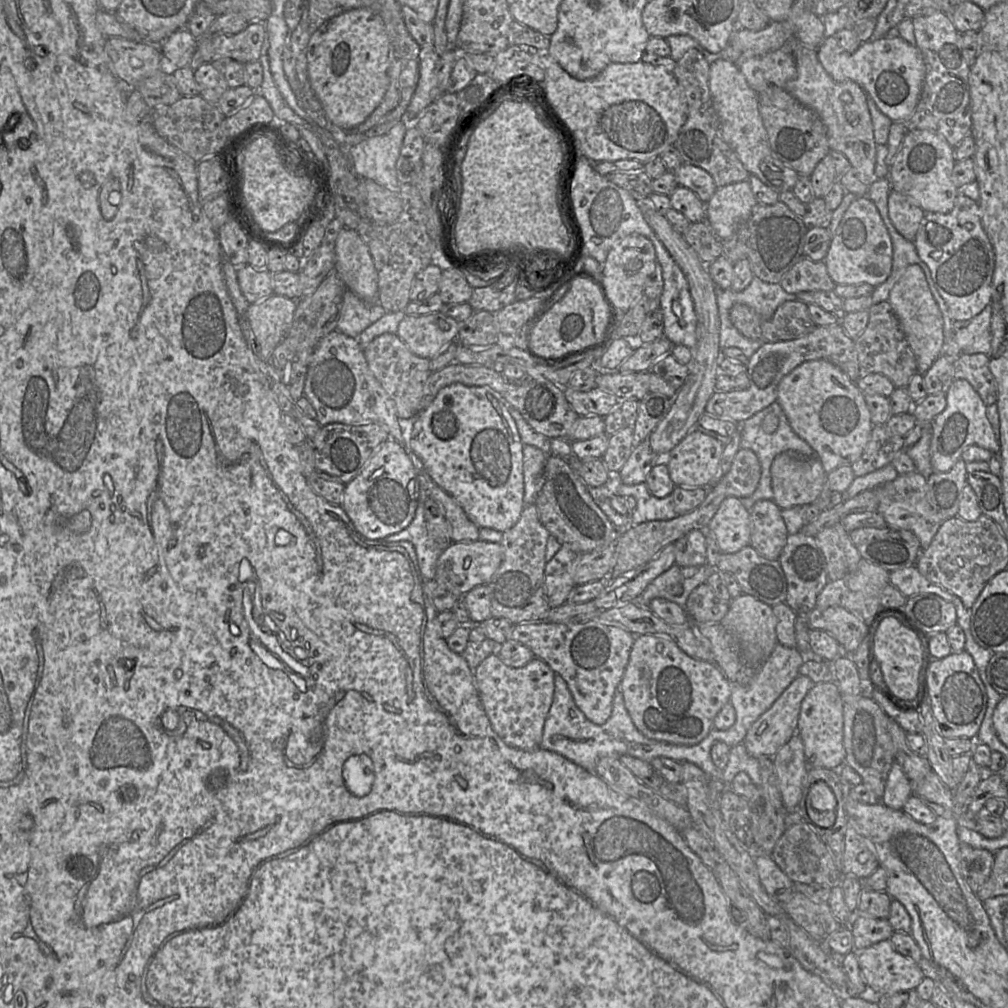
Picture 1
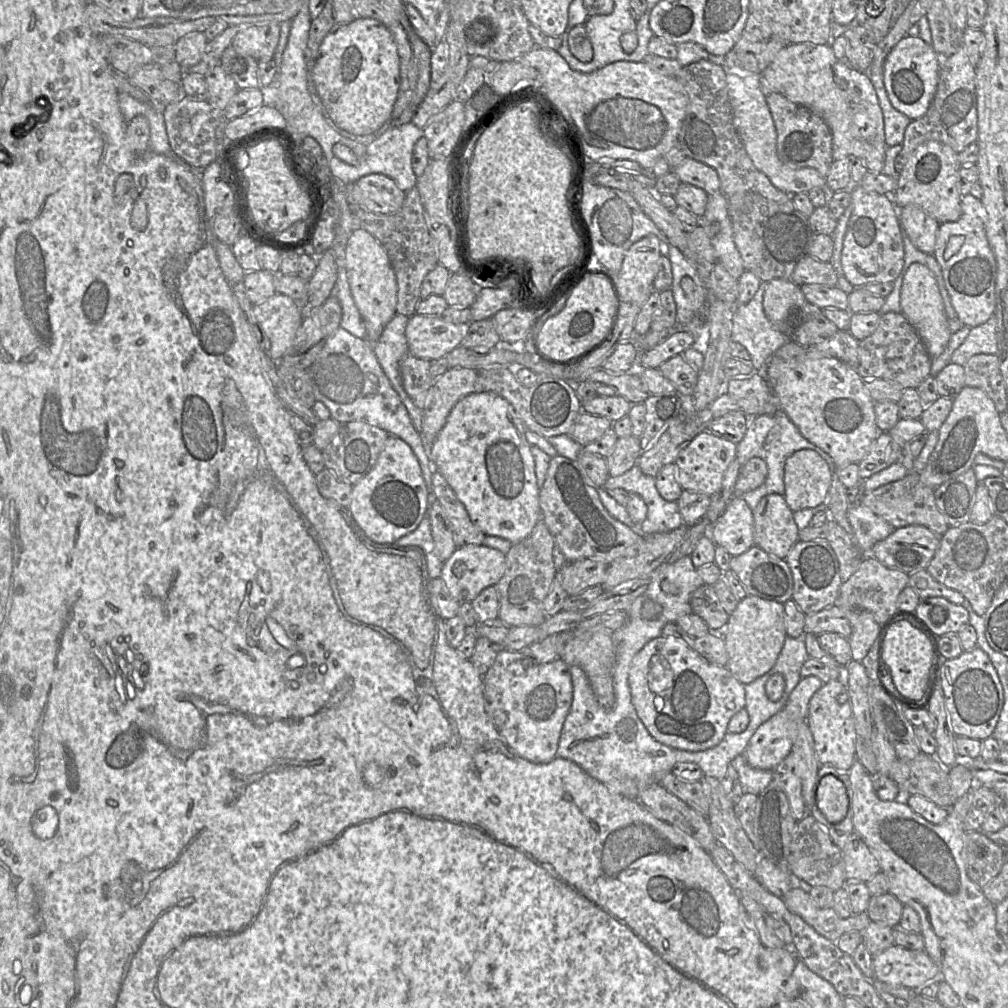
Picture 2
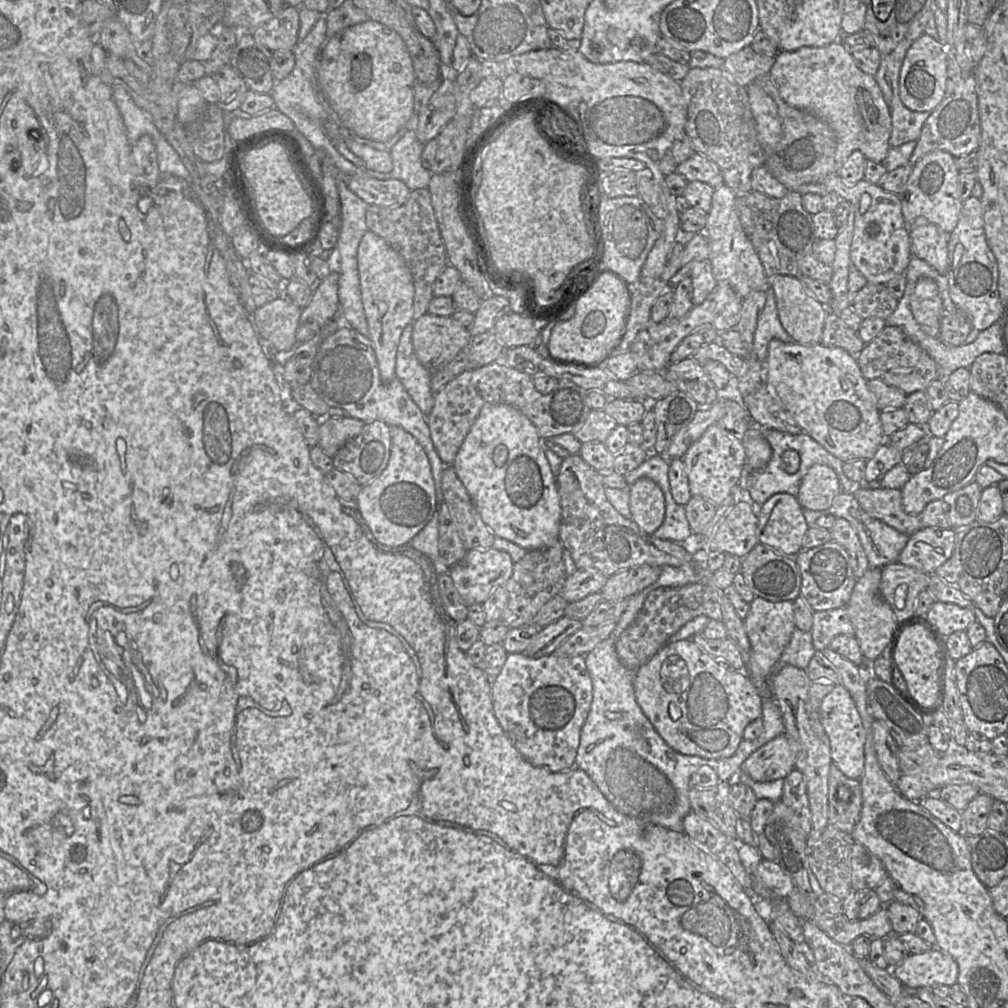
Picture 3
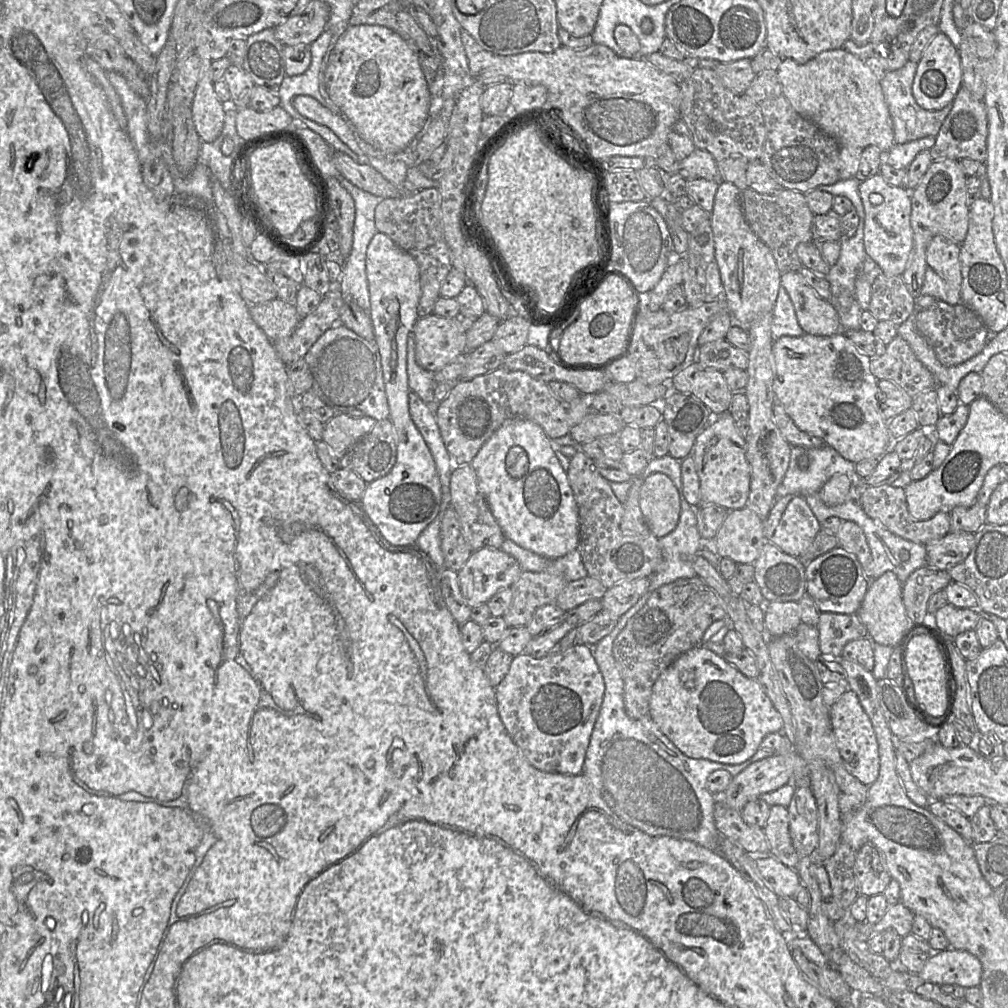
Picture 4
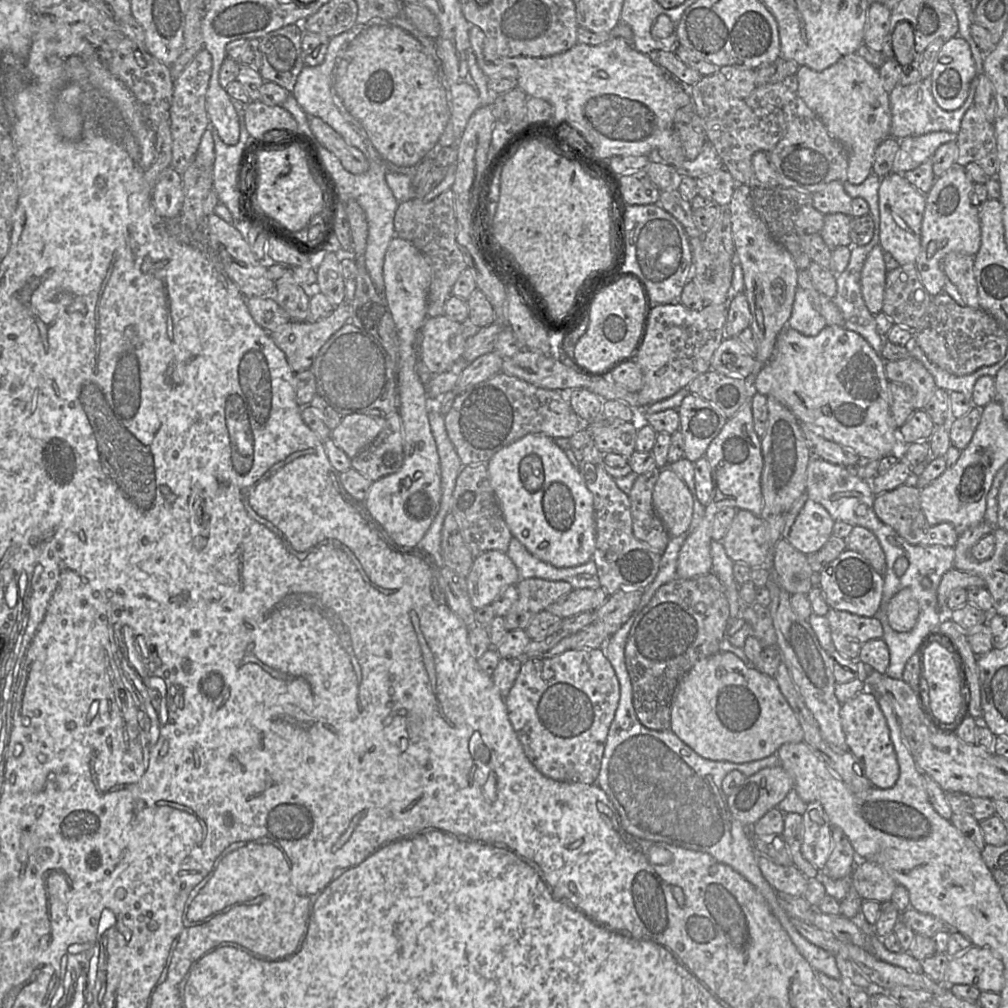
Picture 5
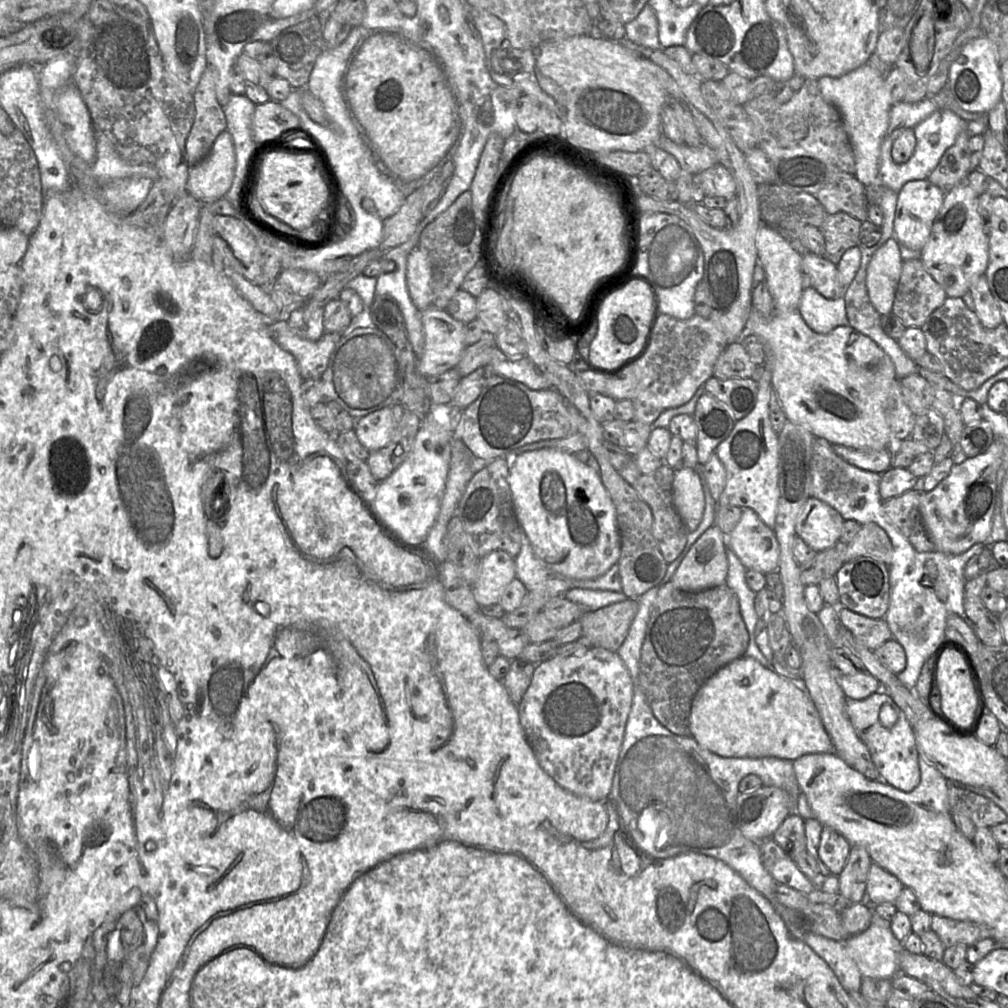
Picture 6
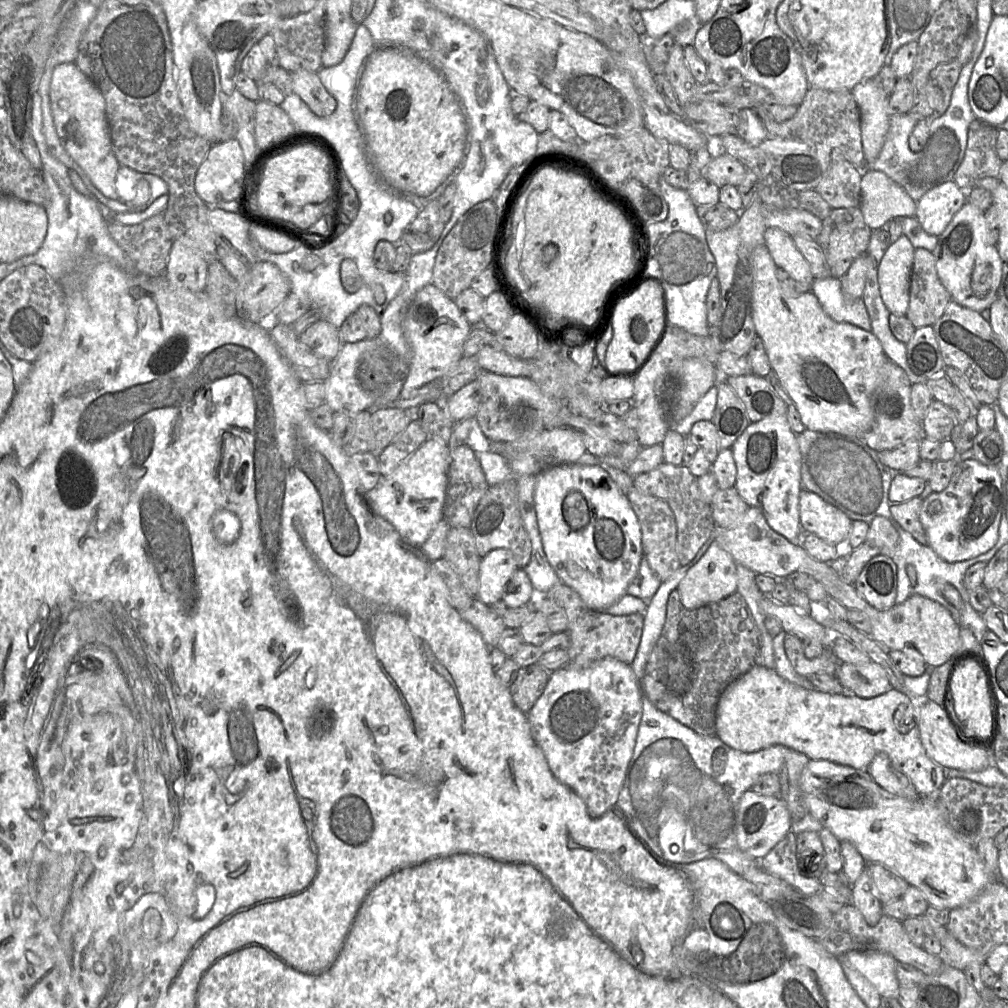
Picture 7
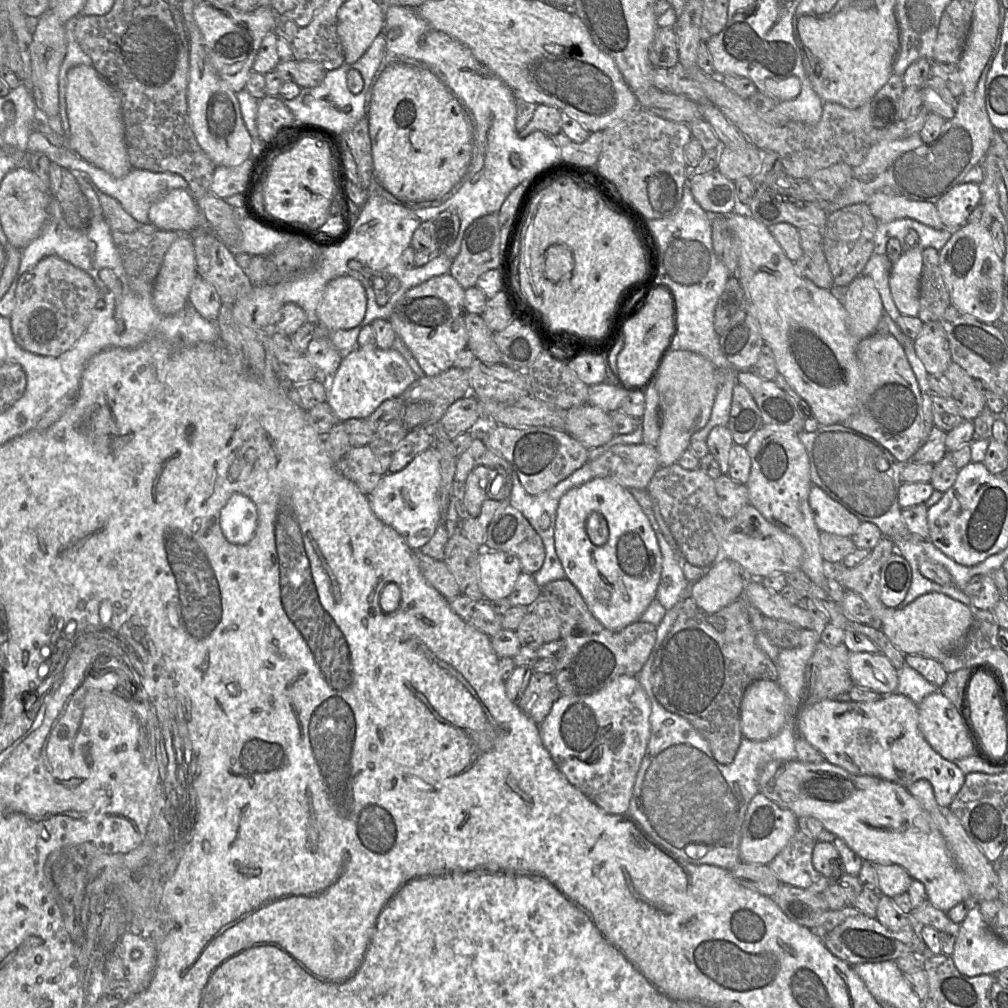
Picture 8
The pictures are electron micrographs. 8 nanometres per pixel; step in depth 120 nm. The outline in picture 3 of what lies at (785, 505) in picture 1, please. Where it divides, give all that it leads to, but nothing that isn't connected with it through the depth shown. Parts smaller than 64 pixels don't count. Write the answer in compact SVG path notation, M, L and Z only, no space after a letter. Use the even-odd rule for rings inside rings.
M815 464L803 477L796 498L803 509L825 510L840 493L835 471L827 465Z

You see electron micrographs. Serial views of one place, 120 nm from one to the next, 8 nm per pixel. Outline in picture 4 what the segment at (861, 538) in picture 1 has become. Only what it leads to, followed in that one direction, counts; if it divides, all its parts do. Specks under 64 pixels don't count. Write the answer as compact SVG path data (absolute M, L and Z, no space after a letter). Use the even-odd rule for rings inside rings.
M950 531L944 537L927 543L926 566L948 570L963 562L972 548L973 540L974 533Z

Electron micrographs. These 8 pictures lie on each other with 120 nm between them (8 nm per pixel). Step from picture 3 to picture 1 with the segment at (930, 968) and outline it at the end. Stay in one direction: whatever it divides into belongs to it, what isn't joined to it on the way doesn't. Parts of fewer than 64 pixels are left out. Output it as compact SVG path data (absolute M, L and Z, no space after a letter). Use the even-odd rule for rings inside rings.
M889 940L859 951L858 963L872 995L914 990L926 977L918 963L898 953Z

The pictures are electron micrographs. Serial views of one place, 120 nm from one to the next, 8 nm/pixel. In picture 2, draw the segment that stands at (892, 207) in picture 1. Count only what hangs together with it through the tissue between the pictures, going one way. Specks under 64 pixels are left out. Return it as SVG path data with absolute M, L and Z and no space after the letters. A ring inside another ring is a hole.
M915 205L898 207L898 216L911 243L918 250L933 255L939 223Z

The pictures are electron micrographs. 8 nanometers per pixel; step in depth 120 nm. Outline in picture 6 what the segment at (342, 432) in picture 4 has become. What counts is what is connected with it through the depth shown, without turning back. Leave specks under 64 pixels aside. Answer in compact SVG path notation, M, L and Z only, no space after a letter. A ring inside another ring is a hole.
M401 405L384 407L360 419L353 428L359 442L369 451L385 446L400 421L405 409Z

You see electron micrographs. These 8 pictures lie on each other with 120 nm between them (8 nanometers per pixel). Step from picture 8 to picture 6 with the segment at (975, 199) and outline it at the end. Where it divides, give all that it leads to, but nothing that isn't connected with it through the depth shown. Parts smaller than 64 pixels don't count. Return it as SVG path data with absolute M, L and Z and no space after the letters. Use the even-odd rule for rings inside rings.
M914 180L906 183L897 193L897 209L894 218L894 238L904 248L921 251L927 244L932 225L943 204L946 191L928 180Z

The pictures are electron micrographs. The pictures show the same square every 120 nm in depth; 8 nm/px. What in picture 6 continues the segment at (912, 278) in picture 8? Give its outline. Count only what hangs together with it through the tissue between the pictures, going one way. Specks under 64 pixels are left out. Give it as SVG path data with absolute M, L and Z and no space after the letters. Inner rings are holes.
M893 237L878 248L868 264L866 285L869 298L881 315L892 312L903 263L902 246Z

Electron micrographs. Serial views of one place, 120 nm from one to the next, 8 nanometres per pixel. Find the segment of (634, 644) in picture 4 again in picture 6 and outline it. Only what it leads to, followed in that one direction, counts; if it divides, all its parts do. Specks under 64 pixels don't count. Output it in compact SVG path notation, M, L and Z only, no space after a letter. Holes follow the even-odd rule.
M671 581L660 585L641 648L639 685L654 716L665 728L677 735L692 736L689 716L695 695L718 670L745 656L750 635L741 616L738 598L725 584L698 592L683 591Z

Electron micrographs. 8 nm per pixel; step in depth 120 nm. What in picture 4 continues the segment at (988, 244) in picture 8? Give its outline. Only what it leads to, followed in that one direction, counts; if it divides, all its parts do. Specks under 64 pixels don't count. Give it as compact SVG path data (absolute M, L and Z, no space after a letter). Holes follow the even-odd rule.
M945 159L935 160L931 163L919 184L911 192L911 228L913 231L913 248L906 270L901 275L908 291L914 297L920 294L925 279L925 272L928 268L926 251L930 241L935 236L943 236L947 240L961 245L965 240L969 223L969 206L967 204L966 176L963 173L960 163L956 160Z

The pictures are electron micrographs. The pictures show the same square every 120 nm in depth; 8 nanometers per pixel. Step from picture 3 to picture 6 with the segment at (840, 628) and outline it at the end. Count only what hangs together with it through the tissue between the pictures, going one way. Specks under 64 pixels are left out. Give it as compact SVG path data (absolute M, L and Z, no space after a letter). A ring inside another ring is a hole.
M839 608L838 620L853 637L870 650L875 650L892 639L891 631L884 619L872 619L847 608Z

